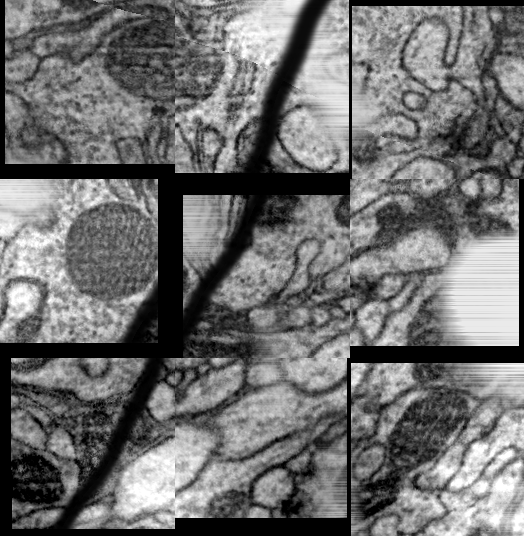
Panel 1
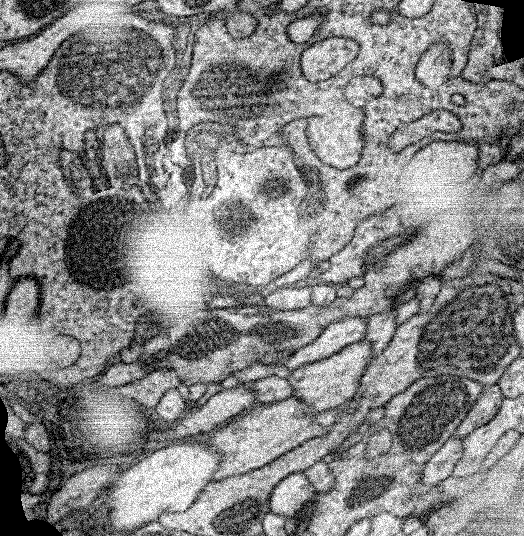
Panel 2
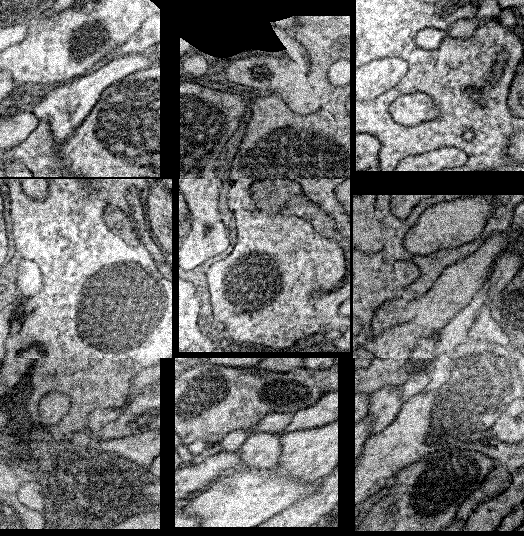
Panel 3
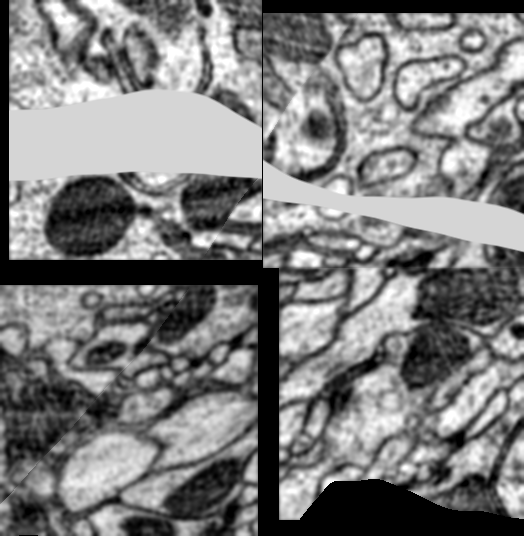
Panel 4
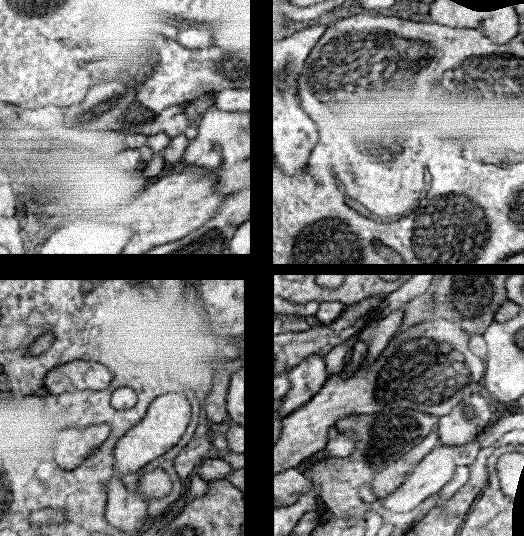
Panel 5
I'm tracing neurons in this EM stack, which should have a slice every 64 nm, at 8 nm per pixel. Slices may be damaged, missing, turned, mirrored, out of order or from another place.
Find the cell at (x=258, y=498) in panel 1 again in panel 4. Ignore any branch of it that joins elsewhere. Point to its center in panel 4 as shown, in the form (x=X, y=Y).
(x=289, y=421)

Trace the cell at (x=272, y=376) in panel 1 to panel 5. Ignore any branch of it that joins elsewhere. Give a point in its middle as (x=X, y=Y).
(x=200, y=153)

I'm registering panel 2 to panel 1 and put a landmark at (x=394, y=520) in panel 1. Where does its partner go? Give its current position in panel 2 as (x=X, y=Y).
(x=401, y=505)

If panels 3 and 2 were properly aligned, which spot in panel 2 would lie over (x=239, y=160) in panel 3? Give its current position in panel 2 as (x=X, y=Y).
(x=180, y=90)

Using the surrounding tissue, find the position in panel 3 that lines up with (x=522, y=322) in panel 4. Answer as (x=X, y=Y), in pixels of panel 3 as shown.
(x=519, y=410)

